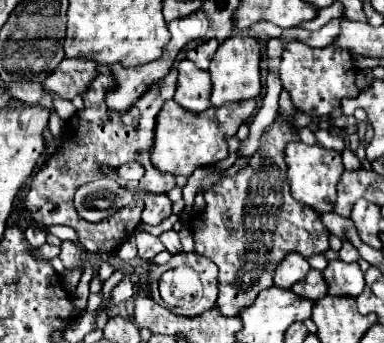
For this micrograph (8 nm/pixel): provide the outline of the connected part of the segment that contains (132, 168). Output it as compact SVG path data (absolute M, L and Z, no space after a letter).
M136 161L122 165L117 169L120 177L128 181L140 180L140 171L143 171L143 167Z

